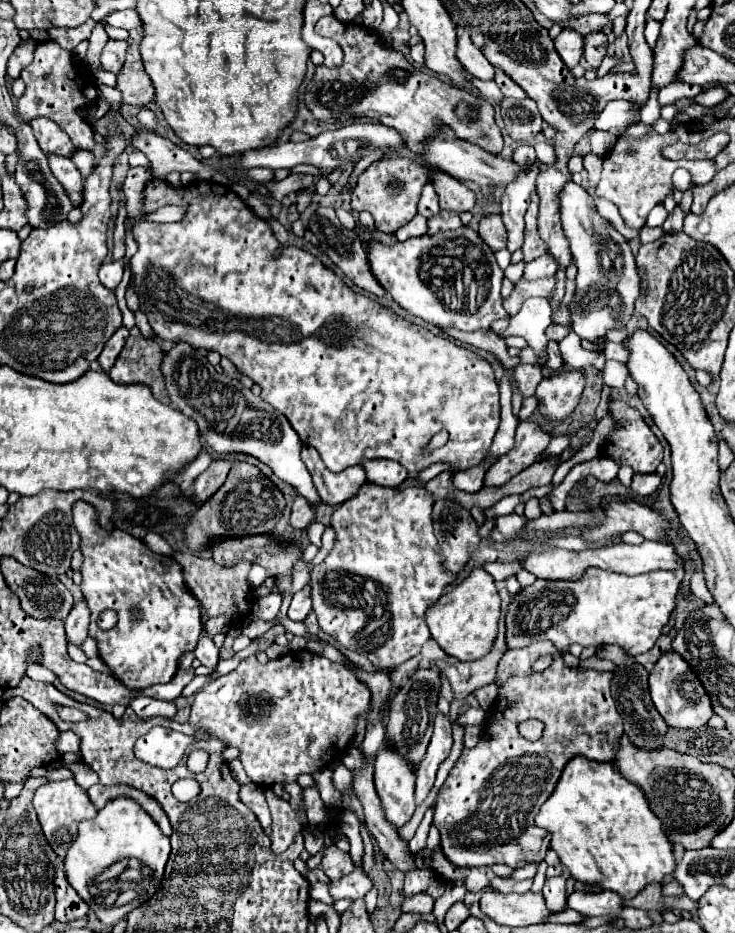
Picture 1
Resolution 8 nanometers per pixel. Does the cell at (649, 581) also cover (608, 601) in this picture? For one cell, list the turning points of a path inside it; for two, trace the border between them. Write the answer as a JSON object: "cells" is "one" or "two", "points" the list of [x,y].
{"cells":"one","points":[[629,595]]}

